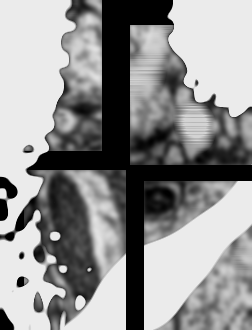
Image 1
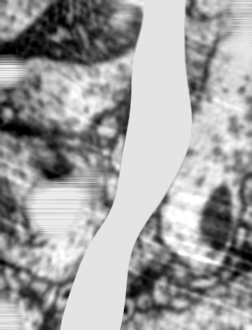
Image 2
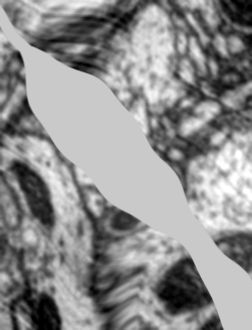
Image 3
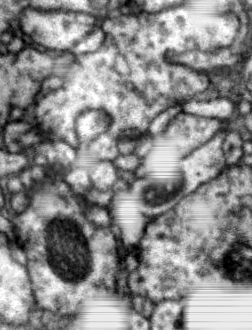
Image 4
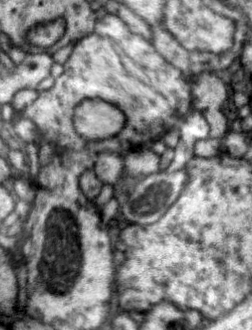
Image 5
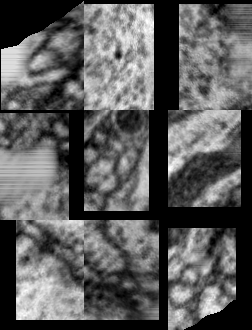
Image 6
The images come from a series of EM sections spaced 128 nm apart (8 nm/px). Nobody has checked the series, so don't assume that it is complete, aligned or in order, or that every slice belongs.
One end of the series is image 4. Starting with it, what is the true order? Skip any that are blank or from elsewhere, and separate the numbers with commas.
4, 5, 1, 6, 3, 2

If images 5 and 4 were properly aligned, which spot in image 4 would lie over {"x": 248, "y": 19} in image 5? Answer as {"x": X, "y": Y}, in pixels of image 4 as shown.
{"x": 242, "y": 19}

